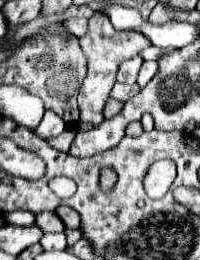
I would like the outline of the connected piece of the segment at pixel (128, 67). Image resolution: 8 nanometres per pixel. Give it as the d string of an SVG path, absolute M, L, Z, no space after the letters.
M130 59L130 61L124 61L124 65L122 65L120 71L118 71L118 81L120 81L120 83L136 83L138 71L140 71L142 63L144 63L144 59Z

